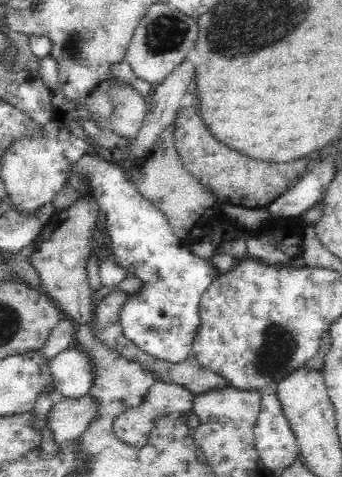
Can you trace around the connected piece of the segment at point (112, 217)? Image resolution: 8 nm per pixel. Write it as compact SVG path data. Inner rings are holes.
M91 153L81 160L80 168L85 168L87 181L92 189L93 197L99 209L106 214L107 233L111 239L109 246L116 264L127 270L127 275L141 279L142 285L133 293L133 297L123 305L121 324L124 335L149 355L176 364L182 362L191 352L194 338L200 327L199 300L201 294L209 287L221 273L213 267L212 262L196 257L175 234L165 216L157 208L151 206L123 178L122 170L114 163L109 163Z

